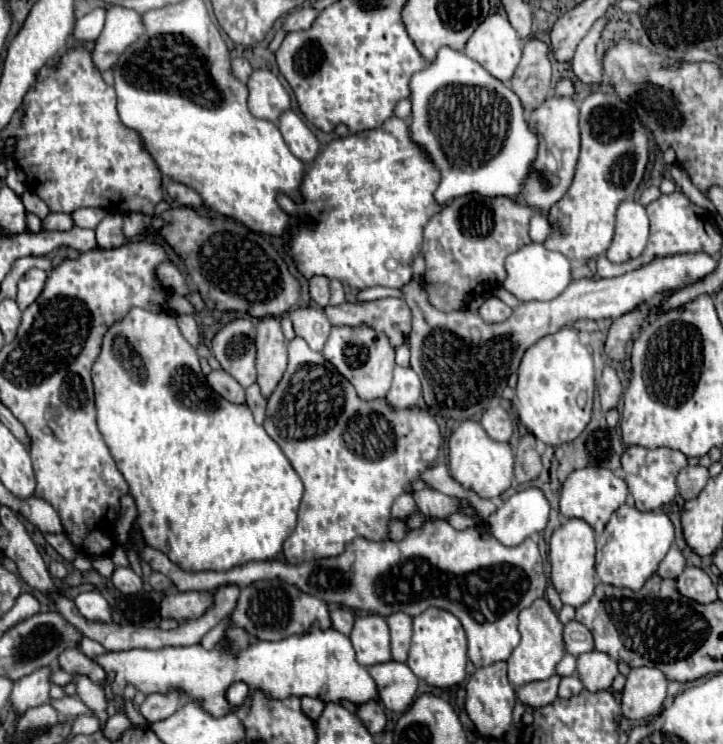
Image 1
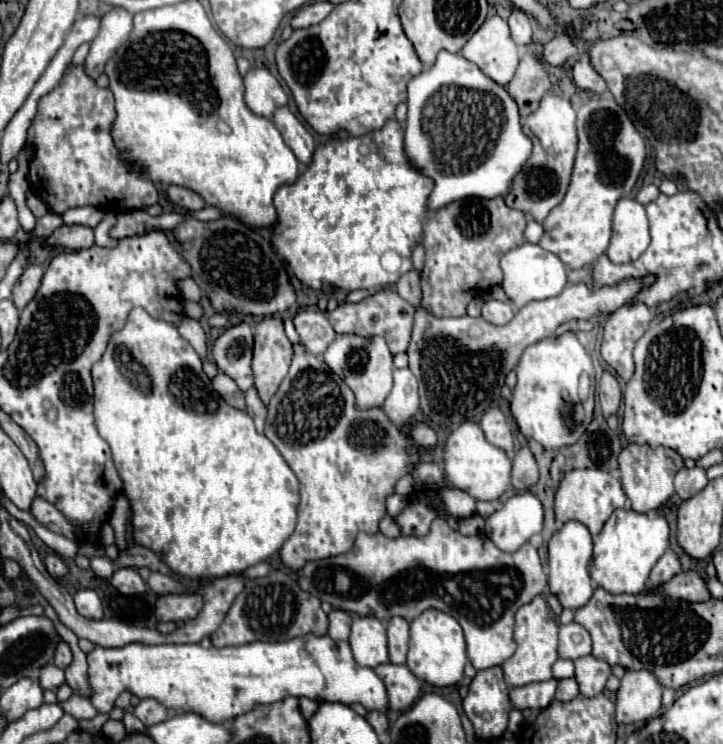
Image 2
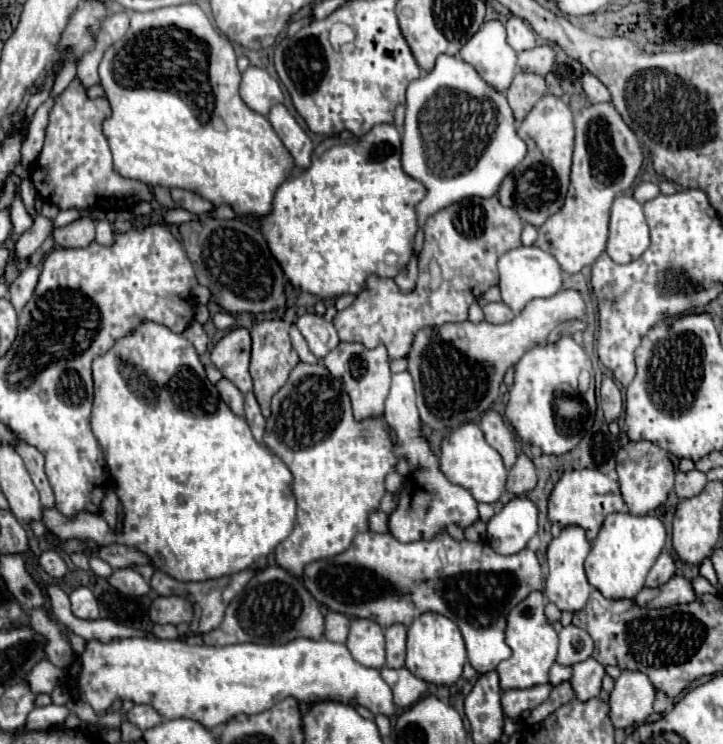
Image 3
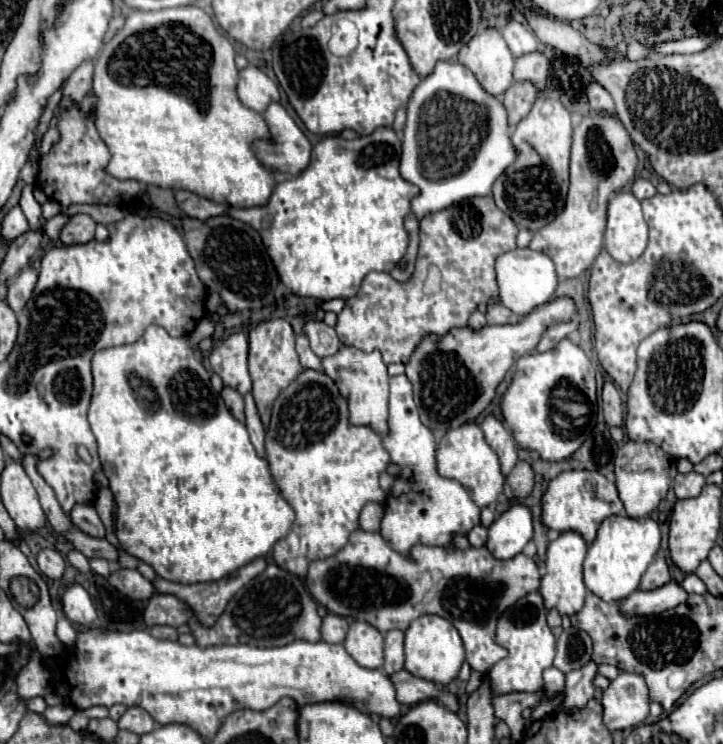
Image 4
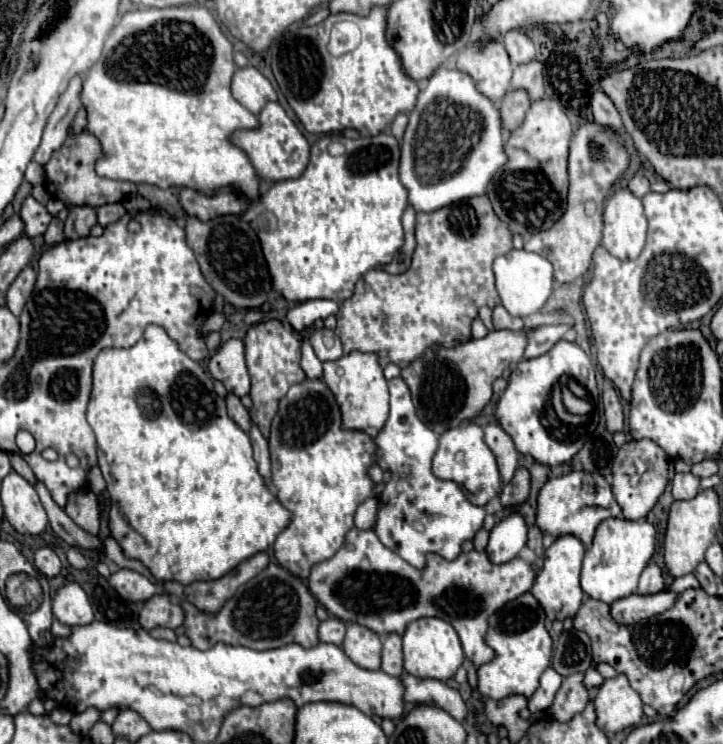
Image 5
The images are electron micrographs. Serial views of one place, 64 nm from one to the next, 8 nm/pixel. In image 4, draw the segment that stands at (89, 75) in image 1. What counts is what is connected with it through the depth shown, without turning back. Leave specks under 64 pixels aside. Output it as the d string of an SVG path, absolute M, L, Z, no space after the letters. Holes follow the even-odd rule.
M78 108L72 112L64 112L60 116L60 144L52 146L52 152L40 160L38 188L46 192L50 200L68 208L70 204L116 204L122 206L142 194L142 186L134 180L116 180L104 172L104 166L110 160L110 152L106 144L100 140L94 118L84 118Z

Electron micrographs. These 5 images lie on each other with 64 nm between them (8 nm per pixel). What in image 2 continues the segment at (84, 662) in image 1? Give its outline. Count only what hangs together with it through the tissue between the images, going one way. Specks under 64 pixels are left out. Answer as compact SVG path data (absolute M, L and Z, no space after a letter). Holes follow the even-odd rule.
M58 642L56 652L54 652L54 664L64 670L70 662L72 662L72 652L70 652L68 644L66 642Z

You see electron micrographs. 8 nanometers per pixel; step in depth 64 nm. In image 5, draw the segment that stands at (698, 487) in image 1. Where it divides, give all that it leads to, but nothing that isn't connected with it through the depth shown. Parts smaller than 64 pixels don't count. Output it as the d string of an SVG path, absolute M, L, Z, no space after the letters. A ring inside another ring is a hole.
M676 474L672 478L672 496L674 500L690 500L698 494L698 478L692 474Z

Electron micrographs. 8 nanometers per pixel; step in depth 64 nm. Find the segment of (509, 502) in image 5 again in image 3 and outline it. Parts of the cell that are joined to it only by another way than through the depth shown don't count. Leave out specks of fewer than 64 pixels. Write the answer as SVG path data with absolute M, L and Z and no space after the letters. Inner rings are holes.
M520 454L516 464L508 472L506 490L512 496L524 496L534 486L536 486L536 468L534 468L534 464L532 464L532 460L528 456Z

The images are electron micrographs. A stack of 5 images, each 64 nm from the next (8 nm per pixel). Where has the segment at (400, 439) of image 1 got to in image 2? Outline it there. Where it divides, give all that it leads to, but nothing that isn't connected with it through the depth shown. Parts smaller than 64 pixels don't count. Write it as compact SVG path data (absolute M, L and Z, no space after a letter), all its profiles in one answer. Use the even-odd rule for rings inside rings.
M294 346L292 366L268 404L264 436L278 448L300 482L298 524L294 534L280 548L280 560L292 572L298 572L310 560L348 552L358 532L378 532L378 522L386 514L384 500L394 492L396 480L408 474L406 464L414 462L422 450L436 446L436 432L424 422L412 424L410 432L406 432L394 426L382 408L356 410L352 390L344 380L340 380L340 376L336 376L320 356L306 352L304 346Z

